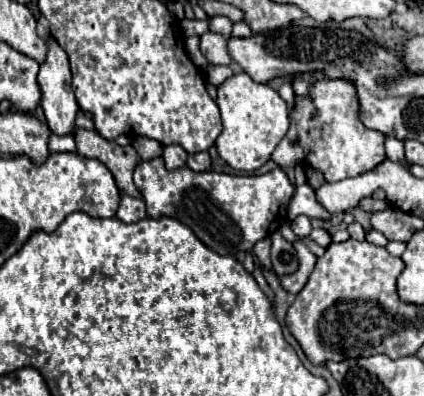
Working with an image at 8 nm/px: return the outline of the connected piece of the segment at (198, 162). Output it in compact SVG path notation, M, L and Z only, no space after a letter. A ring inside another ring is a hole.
M193 153L193 155L189 155L187 167L191 167L191 171L211 171L209 153Z

